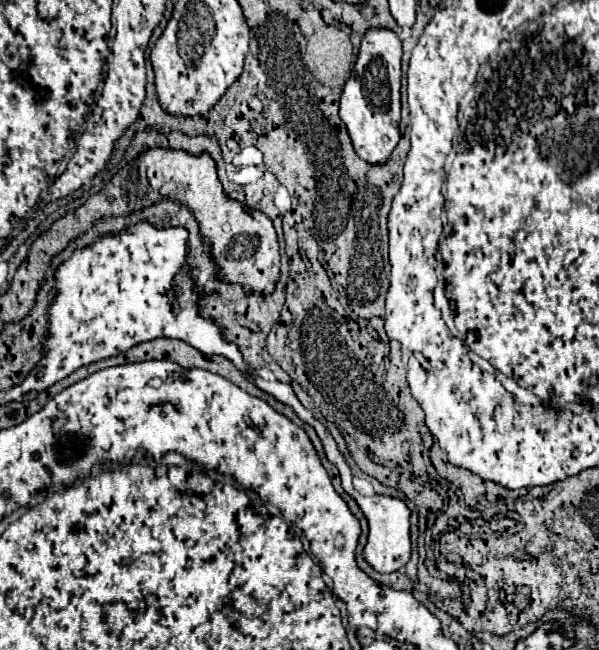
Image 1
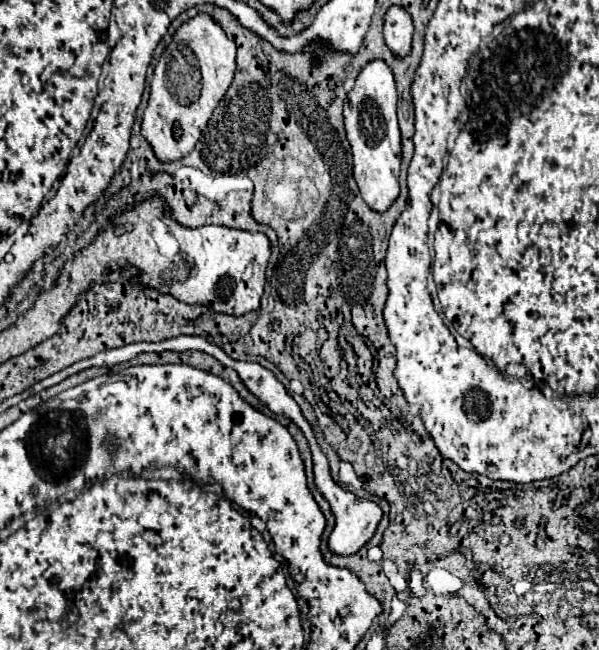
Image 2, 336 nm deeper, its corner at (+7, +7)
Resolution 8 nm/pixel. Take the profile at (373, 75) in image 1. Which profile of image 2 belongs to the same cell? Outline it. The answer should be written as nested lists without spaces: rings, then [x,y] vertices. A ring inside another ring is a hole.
[[[371,60],[357,76],[353,90],[347,94],[343,116],[347,140],[353,152],[355,182],[363,200],[373,210],[387,210],[399,194],[399,166],[401,166],[401,134],[397,126],[397,92],[395,78],[385,60]]]

